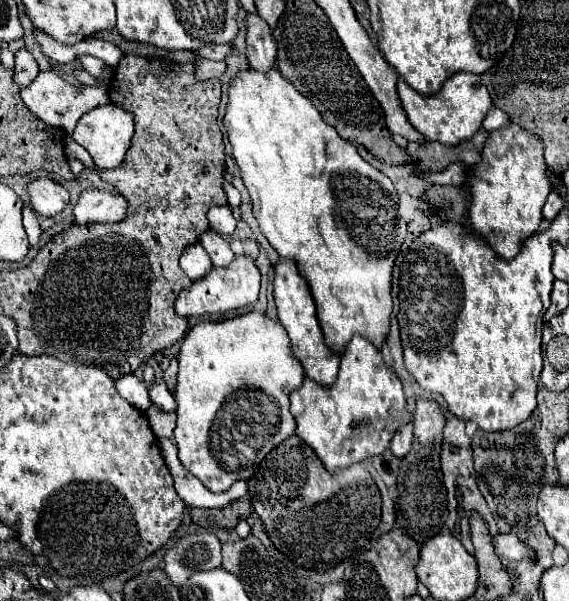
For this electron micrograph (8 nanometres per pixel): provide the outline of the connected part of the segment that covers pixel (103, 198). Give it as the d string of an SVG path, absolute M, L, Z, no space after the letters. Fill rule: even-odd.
M88 187L82 191L74 207L74 217L78 225L118 223L126 217L126 209L128 209L128 201L120 193Z

